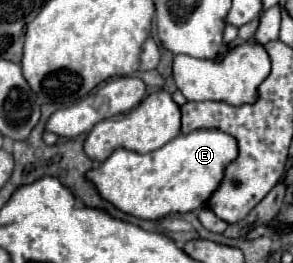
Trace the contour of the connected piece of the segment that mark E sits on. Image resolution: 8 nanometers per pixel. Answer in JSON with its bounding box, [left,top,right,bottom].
[85,129,237,221]

